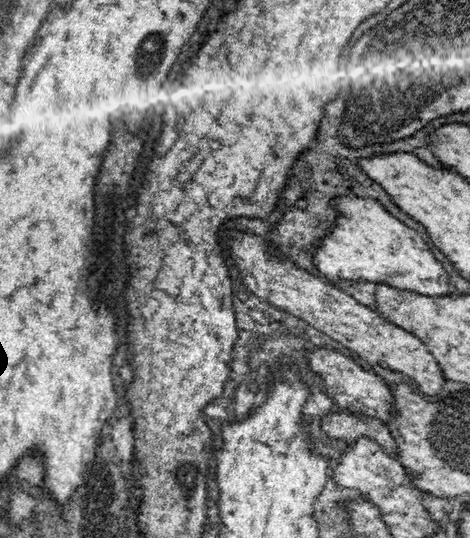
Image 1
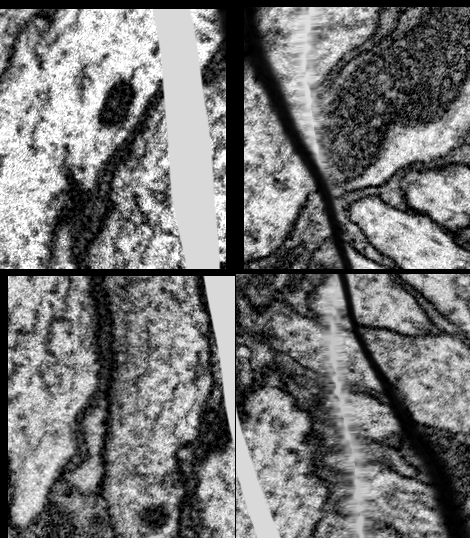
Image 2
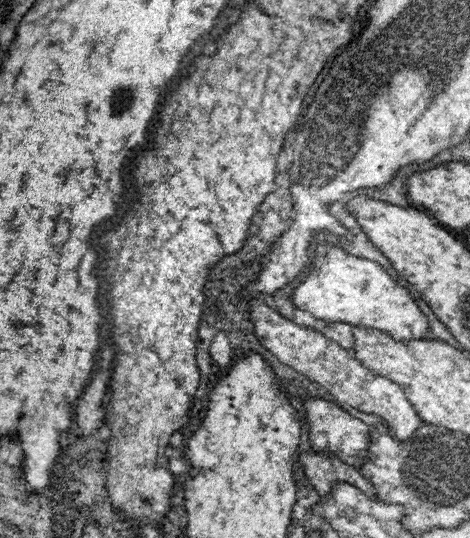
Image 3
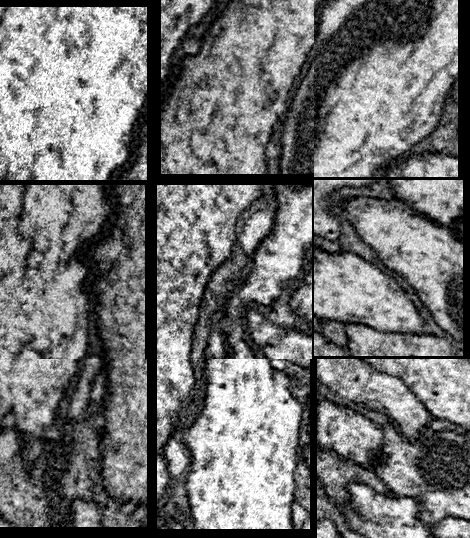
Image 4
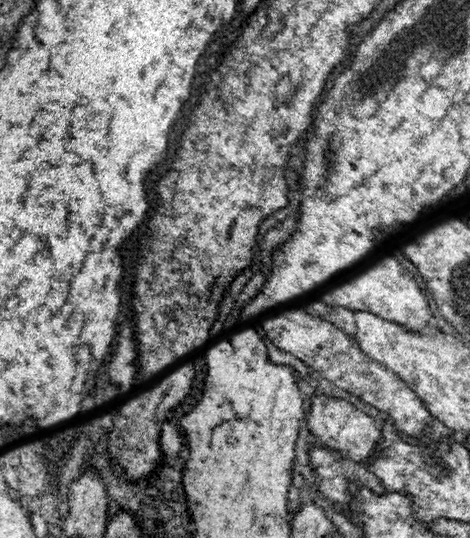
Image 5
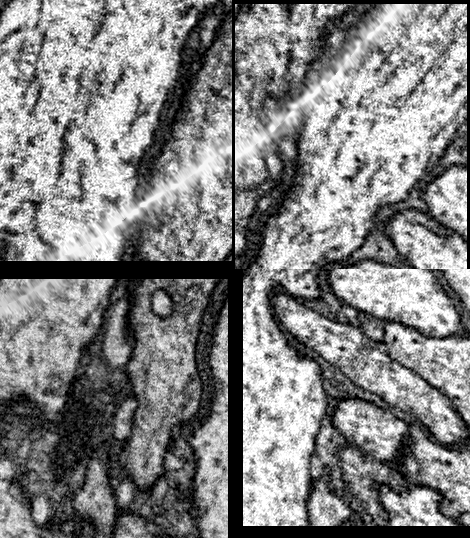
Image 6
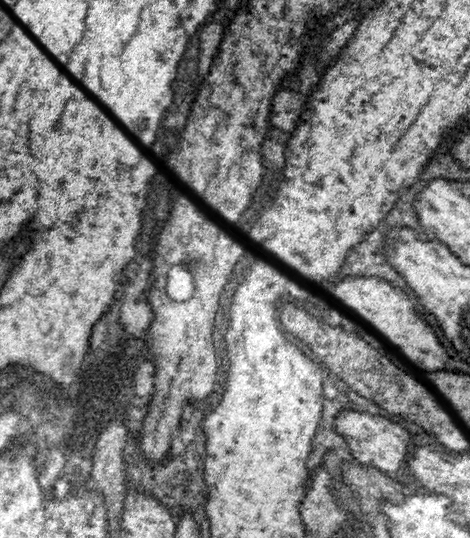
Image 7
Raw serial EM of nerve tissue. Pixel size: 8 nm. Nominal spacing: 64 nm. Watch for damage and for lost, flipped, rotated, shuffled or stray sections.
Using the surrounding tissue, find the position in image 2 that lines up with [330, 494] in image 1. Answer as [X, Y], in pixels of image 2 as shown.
[326, 530]

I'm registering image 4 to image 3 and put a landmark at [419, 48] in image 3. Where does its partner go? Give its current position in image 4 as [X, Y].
[386, 39]

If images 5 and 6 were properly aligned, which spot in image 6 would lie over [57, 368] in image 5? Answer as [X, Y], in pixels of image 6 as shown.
[47, 356]

